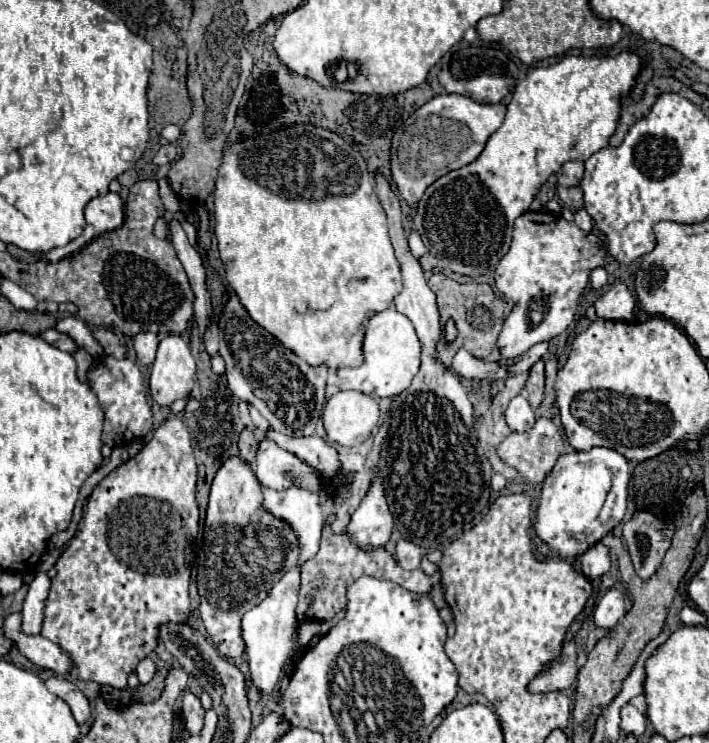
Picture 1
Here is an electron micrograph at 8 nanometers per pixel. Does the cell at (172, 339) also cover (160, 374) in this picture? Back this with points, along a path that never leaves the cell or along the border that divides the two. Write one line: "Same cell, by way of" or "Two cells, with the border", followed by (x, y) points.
Same cell, by way of (166, 371)

